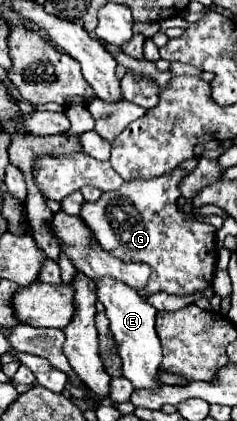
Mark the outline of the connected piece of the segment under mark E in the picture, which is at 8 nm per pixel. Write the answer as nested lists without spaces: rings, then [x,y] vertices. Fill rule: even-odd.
[[[99,278],[95,280],[97,300],[105,306],[105,314],[109,318],[109,328],[113,340],[117,344],[119,356],[123,360],[123,376],[131,380],[135,388],[159,388],[155,374],[161,364],[161,342],[155,332],[155,314],[157,310],[143,300],[131,286],[123,286],[123,282],[115,282],[115,278]]]

